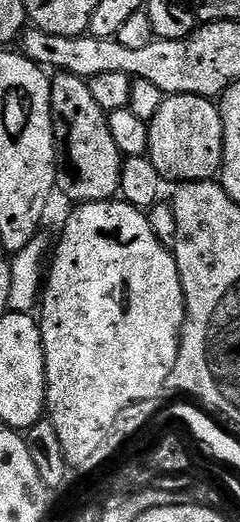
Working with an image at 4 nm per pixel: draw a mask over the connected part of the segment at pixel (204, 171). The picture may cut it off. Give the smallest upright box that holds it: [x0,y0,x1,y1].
[148,94,224,182]

